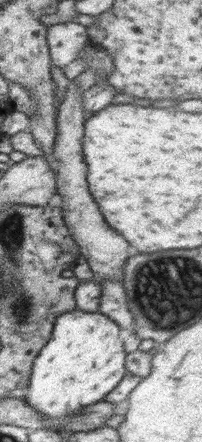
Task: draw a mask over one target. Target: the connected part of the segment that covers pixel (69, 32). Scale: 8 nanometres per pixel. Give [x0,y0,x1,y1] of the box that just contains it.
[46,22,90,68]

